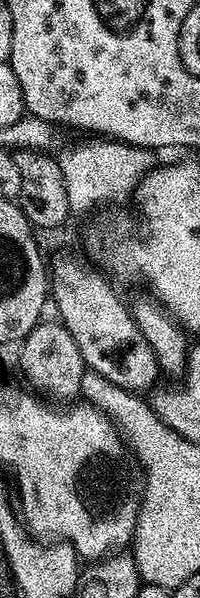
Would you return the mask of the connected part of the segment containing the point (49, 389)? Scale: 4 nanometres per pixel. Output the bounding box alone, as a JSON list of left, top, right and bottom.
[17,319,87,403]

